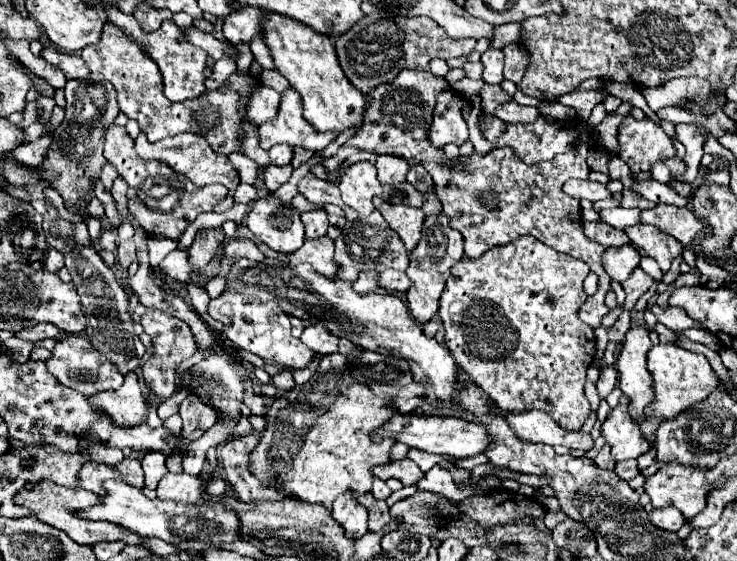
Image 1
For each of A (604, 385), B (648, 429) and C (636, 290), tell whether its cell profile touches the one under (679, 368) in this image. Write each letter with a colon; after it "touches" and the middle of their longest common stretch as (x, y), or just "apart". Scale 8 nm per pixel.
A: apart
B: touches (654, 417)
C: apart

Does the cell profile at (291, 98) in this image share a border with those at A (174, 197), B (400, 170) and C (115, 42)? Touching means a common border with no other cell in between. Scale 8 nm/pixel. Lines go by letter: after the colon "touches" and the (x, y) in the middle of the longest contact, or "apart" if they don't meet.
A: apart
B: apart
C: touches (259, 140)

